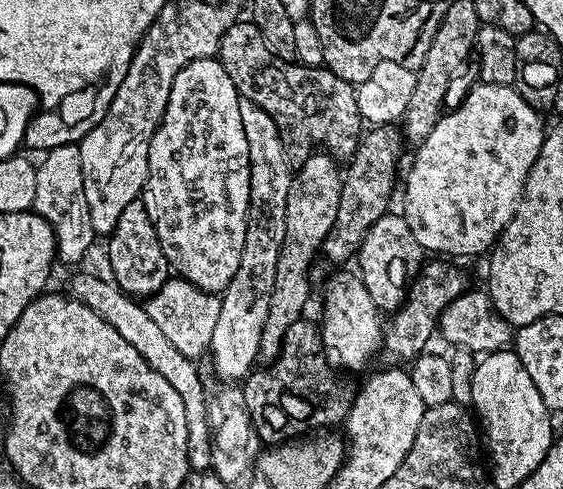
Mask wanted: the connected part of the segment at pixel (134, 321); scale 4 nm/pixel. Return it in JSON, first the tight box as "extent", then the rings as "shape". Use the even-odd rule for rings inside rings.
{"extent":[72,274,213,472],"shape":[[[93,274],[79,275],[73,282],[72,297],[103,316],[103,320],[107,320],[107,324],[111,324],[111,328],[115,328],[115,332],[119,332],[123,340],[135,347],[149,366],[155,368],[167,380],[167,384],[171,384],[171,388],[179,392],[179,396],[183,396],[183,410],[187,412],[189,468],[193,472],[208,471],[213,465],[213,432],[209,428],[207,391],[197,371],[198,363],[194,359],[185,358],[183,352],[179,352],[175,344],[167,340],[167,336],[156,326],[155,320],[147,316],[144,305],[138,299],[123,293],[116,282],[105,278],[96,278]]]}

